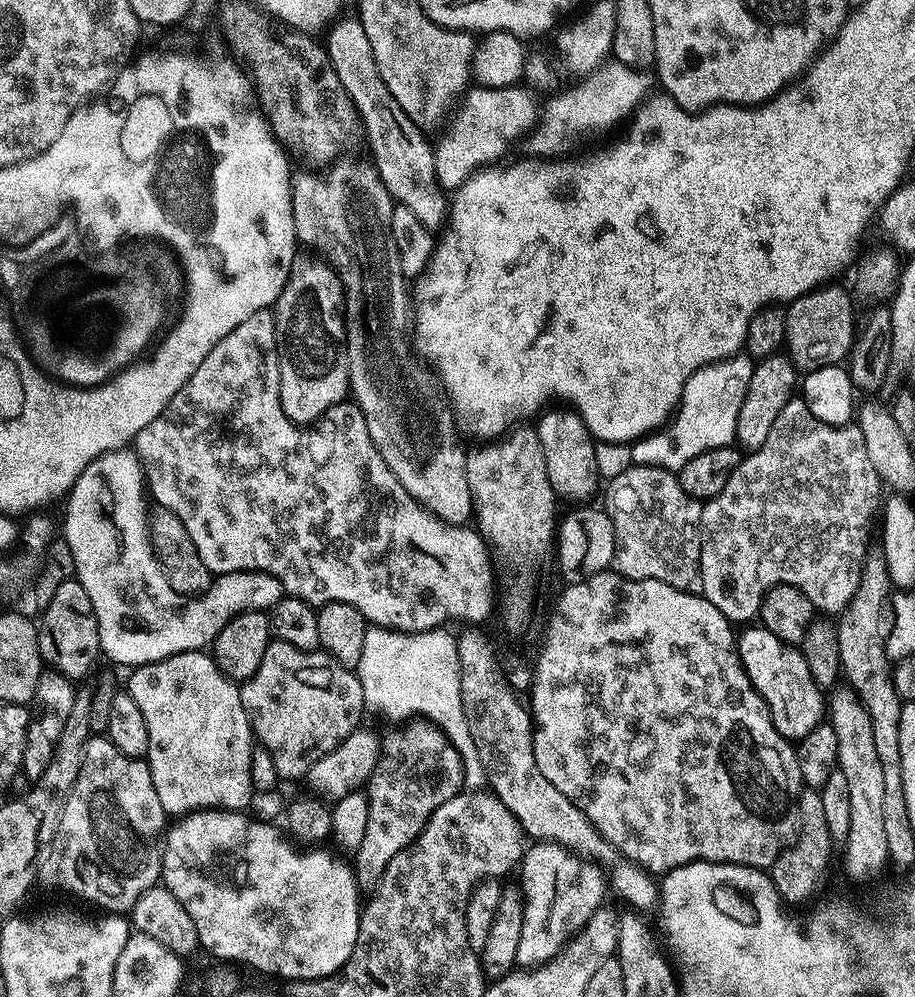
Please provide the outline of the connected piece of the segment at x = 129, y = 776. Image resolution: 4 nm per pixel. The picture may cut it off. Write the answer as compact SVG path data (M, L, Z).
M93 734L88 737L84 744L84 757L82 758L82 770L78 770L78 778L74 782L74 786L69 790L67 796L64 797L64 808L60 812L60 821L56 827L56 831L50 837L52 849L47 849L46 859L42 864L42 876L49 880L56 888L61 888L64 892L73 892L76 896L81 896L84 900L89 900L92 904L97 904L97 909L103 910L108 914L124 914L133 906L134 902L138 902L138 894L142 894L146 890L157 887L158 881L162 876L162 837L166 832L166 814L162 810L162 802L158 798L158 790L154 790L154 778L150 778L150 770L148 769L147 759L141 758L135 760L126 754L122 754L122 750L118 750L118 746L114 746L108 741L107 735Z

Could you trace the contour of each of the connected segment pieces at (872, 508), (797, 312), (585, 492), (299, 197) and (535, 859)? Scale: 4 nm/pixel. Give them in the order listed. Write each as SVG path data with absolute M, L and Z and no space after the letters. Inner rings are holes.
M793 398L782 406L766 442L741 459L719 494L703 501L699 591L730 622L755 621L764 596L780 584L802 590L817 613L843 612L854 598L854 590L858 590L864 563L870 556L868 535L872 519L877 519L882 508L880 488L882 481L874 462L870 462L870 454L866 454L860 425L853 422L834 428L818 422L804 399Z
M828 282L812 291L802 294L797 300L791 301L786 308L786 334L784 342L787 353L792 358L801 373L807 374L818 370L822 366L831 364L843 365L847 361L848 353L852 351L852 340L856 336L858 316L852 309L852 296L844 288L839 288L836 282Z
M568 406L560 407L564 408L549 407L539 417L541 420L535 421L534 427L538 434L538 442L542 442L542 454L546 454L546 474L557 497L564 499L565 496L568 500L576 500L572 502L584 502L587 501L584 500L587 496L595 494L596 483L601 483L602 480L596 472L594 462L597 441L575 410Z
M348 155L333 159L325 172L291 173L296 239L303 247L305 244L318 255L324 256L320 257L323 263L336 272L344 288L342 311L348 390L358 410L362 410L370 442L374 442L378 454L382 454L382 462L390 466L394 478L406 486L409 494L427 512L434 513L447 524L467 525L474 516L470 482L466 482L468 452L460 445L460 436L456 433L457 413L448 399L444 383L435 367L421 355L414 343L414 300L410 295L410 286L408 290L409 281L402 270L402 262L398 258L394 234L390 230L394 201L371 159L359 160L356 156Z
M536 842L525 851L519 865L518 883L524 891L524 917L522 918L522 939L518 941L517 965L524 970L533 970L553 960L564 947L568 945L576 933L588 924L589 918L601 911L604 900L605 879L598 876L599 869L591 863L585 862L580 857L567 852L565 848L559 848L557 844Z

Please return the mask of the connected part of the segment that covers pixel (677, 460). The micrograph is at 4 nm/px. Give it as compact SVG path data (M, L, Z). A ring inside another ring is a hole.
M737 354L706 364L690 374L671 419L632 444L632 463L678 470L686 466L690 458L698 458L698 454L706 450L729 447L736 439L738 410L742 410L742 398L746 398L753 367L753 357Z

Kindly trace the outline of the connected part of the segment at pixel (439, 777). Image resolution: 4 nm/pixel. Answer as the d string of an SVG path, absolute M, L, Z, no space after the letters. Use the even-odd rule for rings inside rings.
M423 727L417 732L404 732L389 744L387 741L378 766L367 782L370 819L366 822L366 835L354 852L356 882L365 889L375 888L390 858L412 844L434 810L438 810L442 802L450 802L450 798L461 795L465 785L458 752L435 727Z

